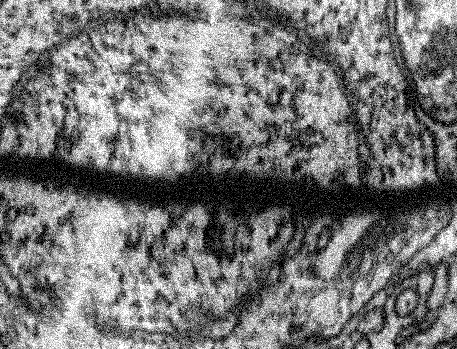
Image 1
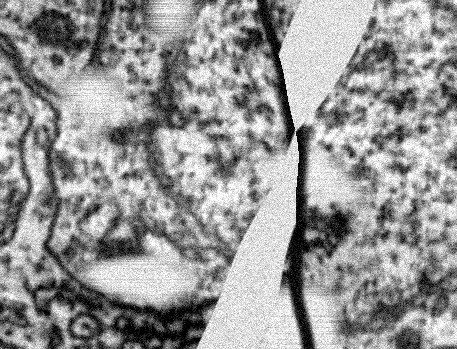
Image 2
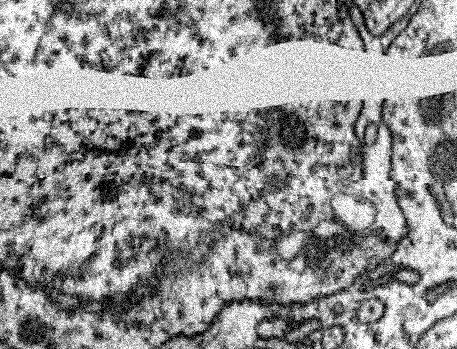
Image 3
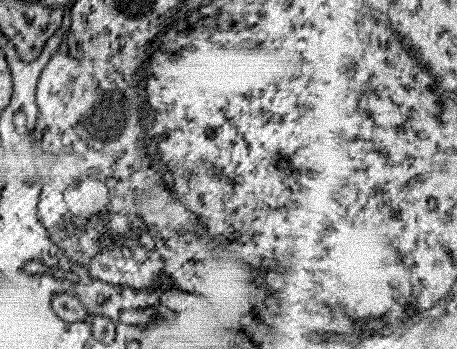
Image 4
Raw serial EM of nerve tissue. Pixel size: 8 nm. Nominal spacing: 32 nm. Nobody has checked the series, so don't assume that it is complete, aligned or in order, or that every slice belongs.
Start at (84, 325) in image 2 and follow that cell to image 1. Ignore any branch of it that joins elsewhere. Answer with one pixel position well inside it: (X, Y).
(406, 304)

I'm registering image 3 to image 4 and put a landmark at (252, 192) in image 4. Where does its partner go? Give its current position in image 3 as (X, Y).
(183, 169)

